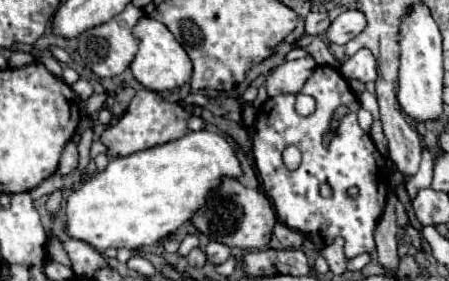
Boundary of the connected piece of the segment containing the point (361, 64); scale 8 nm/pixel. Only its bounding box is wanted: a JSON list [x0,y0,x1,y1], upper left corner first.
[340,48,376,82]

